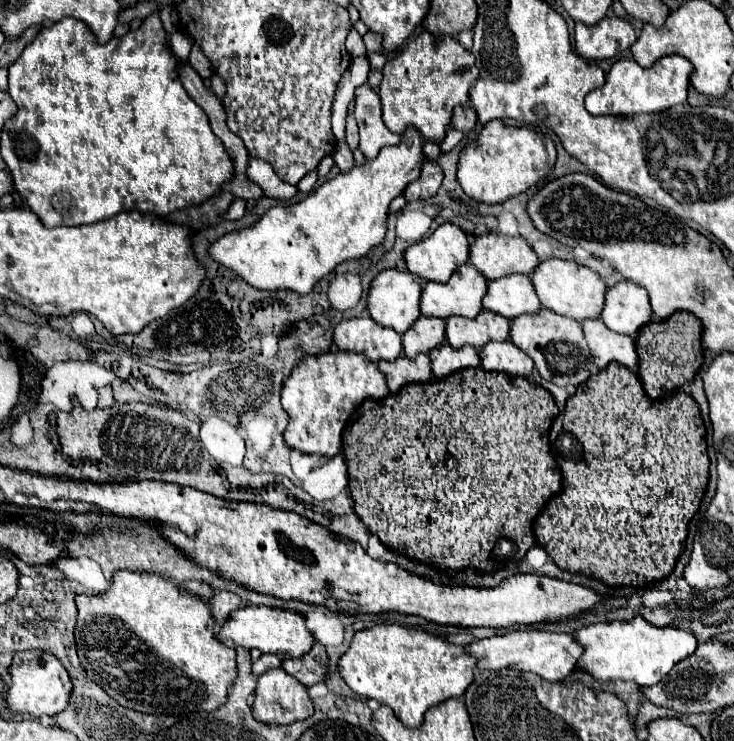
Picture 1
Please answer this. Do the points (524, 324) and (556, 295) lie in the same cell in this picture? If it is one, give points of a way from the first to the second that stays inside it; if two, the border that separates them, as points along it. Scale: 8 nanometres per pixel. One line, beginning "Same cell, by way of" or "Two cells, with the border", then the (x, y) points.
Two cells, with the border (542, 306), (555, 311), (559, 315), (564, 315), (580, 322)

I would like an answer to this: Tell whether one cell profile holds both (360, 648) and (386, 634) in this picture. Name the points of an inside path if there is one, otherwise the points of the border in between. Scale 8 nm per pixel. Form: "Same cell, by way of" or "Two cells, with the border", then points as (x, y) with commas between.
Same cell, by way of (369, 649), (381, 636)

